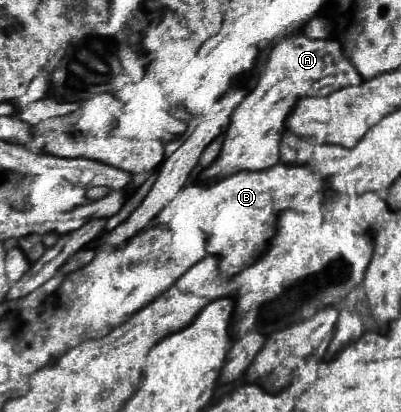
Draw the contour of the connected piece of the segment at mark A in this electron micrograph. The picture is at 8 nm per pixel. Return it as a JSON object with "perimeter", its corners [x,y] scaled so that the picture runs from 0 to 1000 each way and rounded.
{"perimeter":[[[736,83],[721,87],[716,107],[711,97],[691,107],[681,131],[691,136],[671,146],[671,155],[661,155],[641,209],[581,267],[556,359],[531,398],[506,408],[506,417],[491,427],[496,447],[536,447],[551,432],[566,432],[601,413],[641,417],[686,403],[696,393],[696,340],[711,316],[711,286],[746,238],[815,233],[860,209],[905,199],[885,160],[865,146],[850,107],[835,97],[771,97],[756,83]]]}

